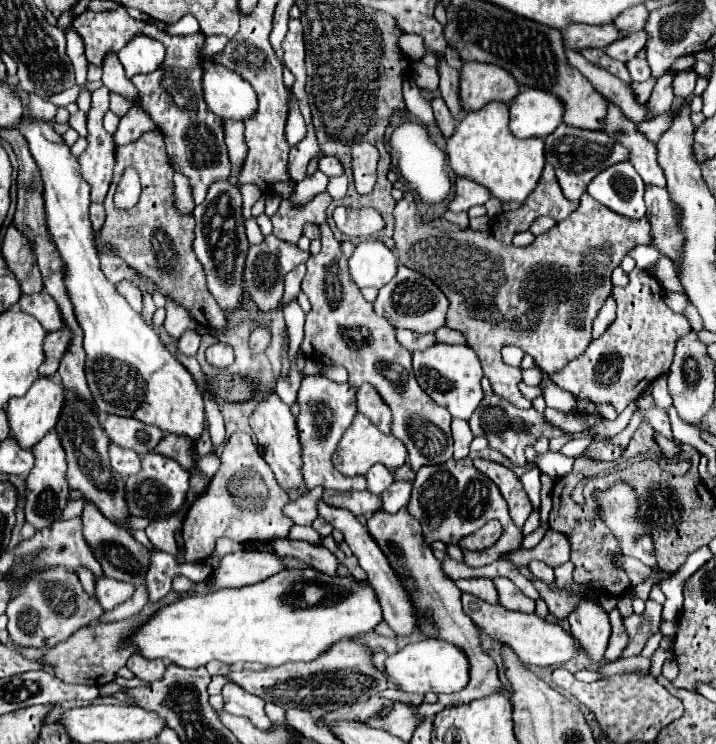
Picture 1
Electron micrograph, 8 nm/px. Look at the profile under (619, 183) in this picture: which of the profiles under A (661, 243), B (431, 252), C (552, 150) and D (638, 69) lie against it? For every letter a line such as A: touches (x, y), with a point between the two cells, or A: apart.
A: touches (644, 201)
B: touches (612, 210)
C: touches (604, 170)
D: apart

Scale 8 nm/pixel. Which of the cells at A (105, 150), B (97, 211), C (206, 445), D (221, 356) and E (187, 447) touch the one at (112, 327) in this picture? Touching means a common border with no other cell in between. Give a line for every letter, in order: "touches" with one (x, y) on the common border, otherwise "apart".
A: touches (83, 179)
B: touches (90, 220)
C: touches (202, 432)
D: apart
E: touches (181, 436)

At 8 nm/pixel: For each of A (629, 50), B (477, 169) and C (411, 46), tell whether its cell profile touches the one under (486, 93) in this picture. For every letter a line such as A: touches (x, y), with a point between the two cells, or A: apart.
A: apart
B: touches (485, 105)
C: apart

